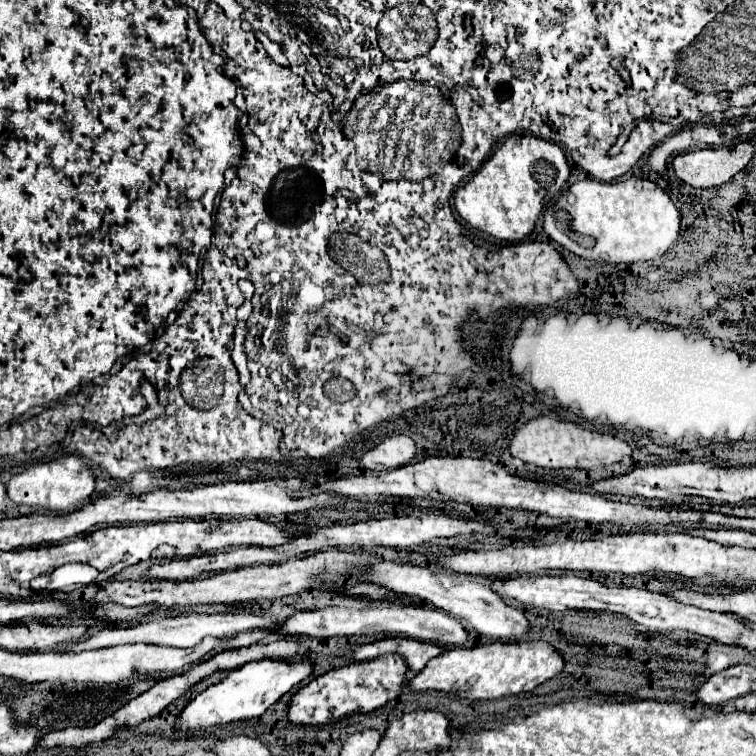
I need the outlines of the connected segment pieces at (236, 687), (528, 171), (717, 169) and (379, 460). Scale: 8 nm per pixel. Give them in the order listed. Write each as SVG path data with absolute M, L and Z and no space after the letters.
M308 657L294 659L294 661L260 659L260 661L246 663L244 667L230 671L222 681L218 681L216 685L210 685L194 701L190 701L186 709L180 713L180 717L176 719L176 725L184 729L210 729L210 727L228 725L240 719L260 717L284 693L288 693L294 685L304 681L312 673L312 669L314 669L314 661Z
M510 135L466 185L456 189L454 207L474 229L510 243L522 241L532 233L546 205L544 197L550 193L548 189L562 189L568 175L570 167L558 145L534 135Z
M754 141L734 147L700 149L674 159L676 177L692 187L720 187L742 171L754 157Z
M392 435L360 457L360 465L372 471L386 471L408 465L416 455L414 441L406 435Z

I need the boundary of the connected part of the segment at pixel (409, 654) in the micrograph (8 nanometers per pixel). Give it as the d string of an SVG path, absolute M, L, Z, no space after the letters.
M394 637L394 639L382 639L382 641L376 641L376 643L358 647L356 653L354 653L354 659L366 661L366 659L374 659L374 657L380 657L380 655L386 655L386 653L398 653L398 655L404 655L404 659L408 661L408 667L418 673L426 667L426 663L432 657L438 657L444 651L446 649L440 647L440 645Z

